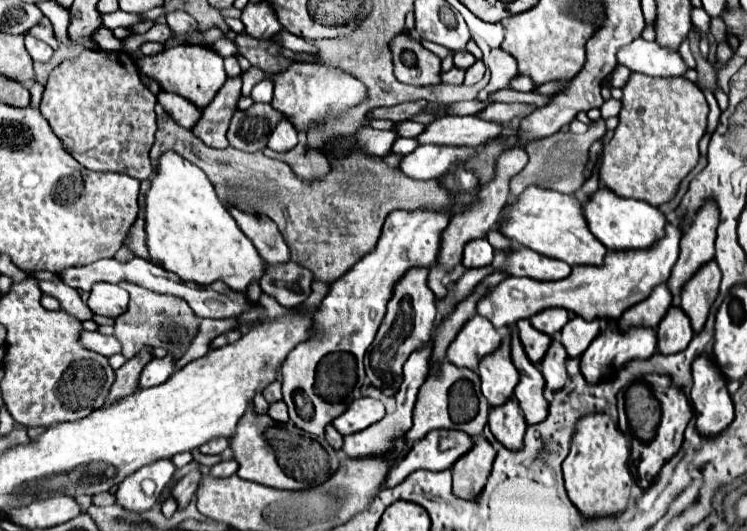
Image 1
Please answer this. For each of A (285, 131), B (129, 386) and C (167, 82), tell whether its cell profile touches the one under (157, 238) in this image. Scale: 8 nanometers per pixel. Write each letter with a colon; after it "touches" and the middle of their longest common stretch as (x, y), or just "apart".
A: apart
B: apart
C: apart

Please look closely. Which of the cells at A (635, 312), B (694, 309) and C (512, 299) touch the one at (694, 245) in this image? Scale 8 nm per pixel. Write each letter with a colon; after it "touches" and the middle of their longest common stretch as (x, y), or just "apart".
A: touches (670, 291)
B: touches (691, 277)
C: touches (677, 257)

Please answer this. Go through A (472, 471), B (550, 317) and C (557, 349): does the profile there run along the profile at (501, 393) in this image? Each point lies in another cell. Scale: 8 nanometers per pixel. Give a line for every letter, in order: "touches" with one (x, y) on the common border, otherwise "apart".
A: apart
B: apart
C: apart

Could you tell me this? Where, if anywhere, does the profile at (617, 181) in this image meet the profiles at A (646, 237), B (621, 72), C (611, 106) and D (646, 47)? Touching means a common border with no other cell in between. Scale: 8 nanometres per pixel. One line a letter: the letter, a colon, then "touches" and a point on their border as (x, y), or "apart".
A: touches (628, 197)
B: touches (626, 80)
C: touches (621, 108)
D: touches (656, 76)

